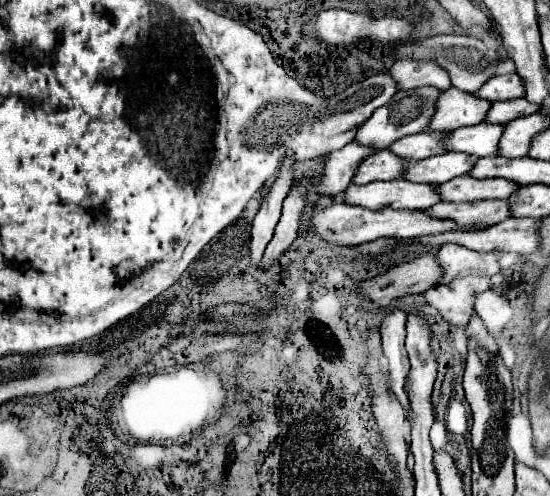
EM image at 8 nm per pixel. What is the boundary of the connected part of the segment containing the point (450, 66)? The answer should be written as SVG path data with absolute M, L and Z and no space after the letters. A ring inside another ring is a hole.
M431 36L421 42L407 42L395 48L397 58L417 58L417 60L435 60L439 66L443 66L449 76L451 84L463 92L475 94L491 76L495 76L495 66L501 62L501 56L497 50L487 48L479 38L473 36Z

